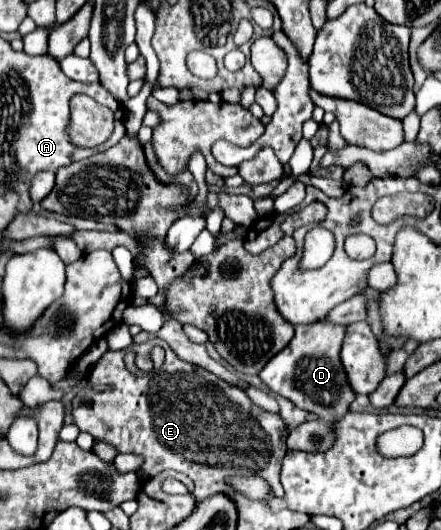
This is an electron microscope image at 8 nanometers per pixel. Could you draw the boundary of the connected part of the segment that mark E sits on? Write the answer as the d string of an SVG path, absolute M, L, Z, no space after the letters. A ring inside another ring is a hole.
M161 345L167 353L163 367L157 373L133 375L123 365L125 349L121 351L107 351L99 363L91 369L89 379L91 383L97 381L97 389L83 385L73 399L73 419L81 431L91 433L95 439L105 439L107 443L115 445L119 453L139 453L145 457L143 471L151 477L163 469L175 469L185 473L195 483L195 499L205 499L213 493L231 493L227 485L227 477L247 477L259 475L263 477L271 493L275 497L283 497L283 487L279 481L279 471L283 455L287 451L287 431L285 423L279 415L267 413L253 405L247 397L247 391L241 385L231 385L217 375L181 361L169 345Z

